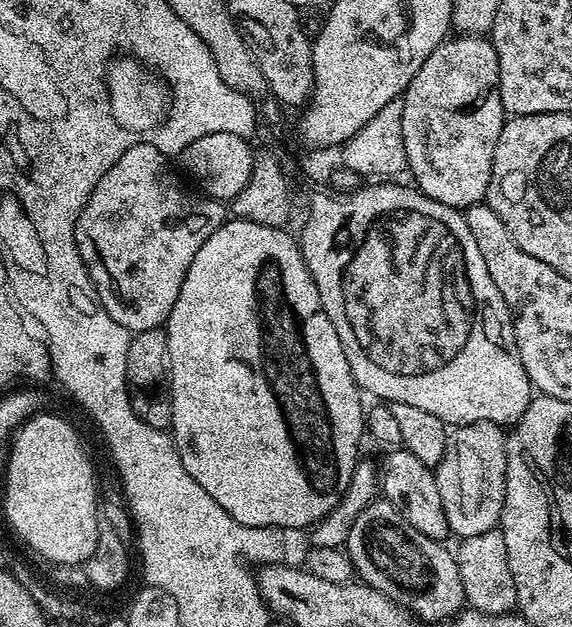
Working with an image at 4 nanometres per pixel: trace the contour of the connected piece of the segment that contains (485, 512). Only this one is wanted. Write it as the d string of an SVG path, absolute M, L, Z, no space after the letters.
M475 422L465 426L457 426L447 435L445 452L441 462L434 467L438 496L442 496L442 510L446 512L449 531L463 540L470 536L479 536L481 532L490 532L500 525L502 508L506 500L506 452L509 443L504 443L505 427L497 422Z

